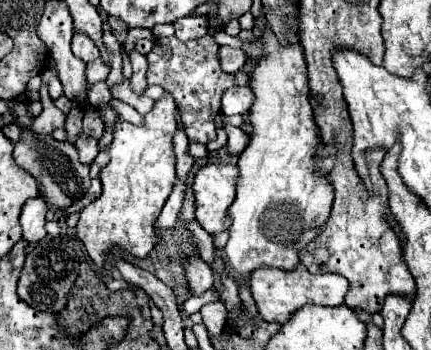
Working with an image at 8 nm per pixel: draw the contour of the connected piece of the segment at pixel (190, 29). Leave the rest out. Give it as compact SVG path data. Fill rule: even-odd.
M185 16L185 18L179 18L173 26L175 26L175 36L179 40L201 38L209 32L205 16Z

